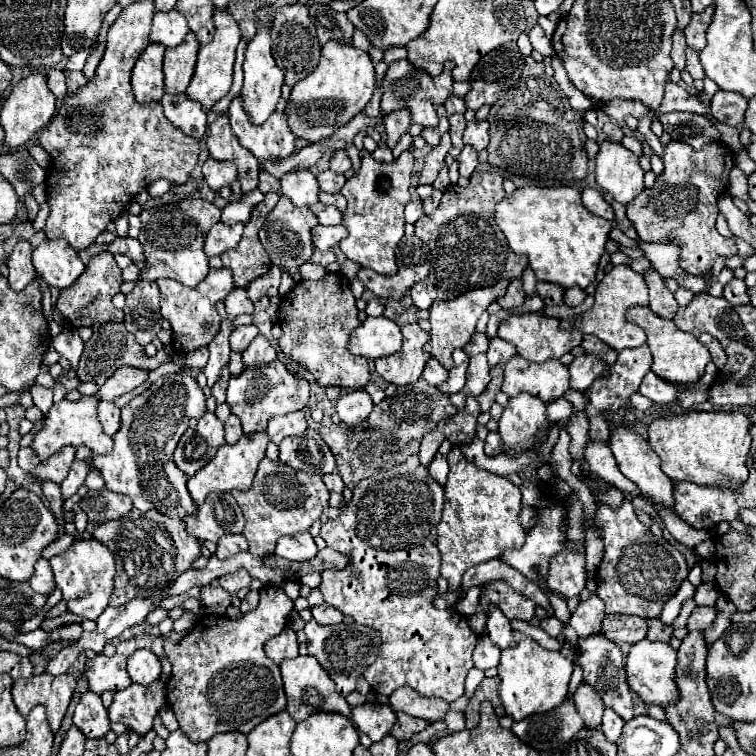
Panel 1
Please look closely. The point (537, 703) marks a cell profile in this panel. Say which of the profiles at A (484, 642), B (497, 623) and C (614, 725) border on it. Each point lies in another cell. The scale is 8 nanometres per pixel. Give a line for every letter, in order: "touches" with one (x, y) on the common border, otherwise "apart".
A: touches (499, 659)
B: touches (509, 646)
C: apart

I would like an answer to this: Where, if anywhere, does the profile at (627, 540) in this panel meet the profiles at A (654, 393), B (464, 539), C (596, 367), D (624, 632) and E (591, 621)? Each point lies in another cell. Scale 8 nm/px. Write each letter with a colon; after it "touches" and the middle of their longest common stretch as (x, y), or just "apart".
A: apart
B: apart
C: apart
D: touches (627, 614)
E: touches (603, 602)

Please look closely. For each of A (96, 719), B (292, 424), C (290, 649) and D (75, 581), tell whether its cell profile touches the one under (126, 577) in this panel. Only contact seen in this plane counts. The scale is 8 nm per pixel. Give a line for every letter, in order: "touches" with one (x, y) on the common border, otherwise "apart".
A: apart
B: apart
C: apart
D: touches (115, 565)

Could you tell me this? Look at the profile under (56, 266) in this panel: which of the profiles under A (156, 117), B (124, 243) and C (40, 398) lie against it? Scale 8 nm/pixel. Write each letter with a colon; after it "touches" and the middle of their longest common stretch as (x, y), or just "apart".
A: touches (67, 242)
B: apart
C: apart

